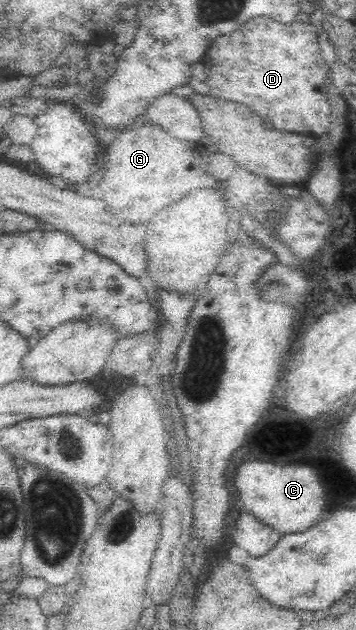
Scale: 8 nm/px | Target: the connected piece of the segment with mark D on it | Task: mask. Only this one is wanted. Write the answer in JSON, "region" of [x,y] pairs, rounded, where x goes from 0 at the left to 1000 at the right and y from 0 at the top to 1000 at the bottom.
{"region":[[[758,27],[702,29],[663,51],[601,63],[567,102],[579,105],[584,130],[607,152],[702,168],[725,184],[753,190],[764,203],[843,213],[910,213],[921,206],[927,165],[904,143],[930,133],[924,102],[907,94],[893,51],[857,29],[820,38],[781,38]]]}

